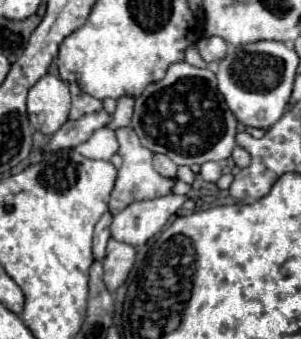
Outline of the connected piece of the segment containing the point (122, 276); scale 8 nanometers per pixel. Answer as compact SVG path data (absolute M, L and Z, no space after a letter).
M116 239L108 241L106 257L102 259L104 265L104 283L108 291L116 291L128 277L136 259L136 249L128 243L120 243Z

